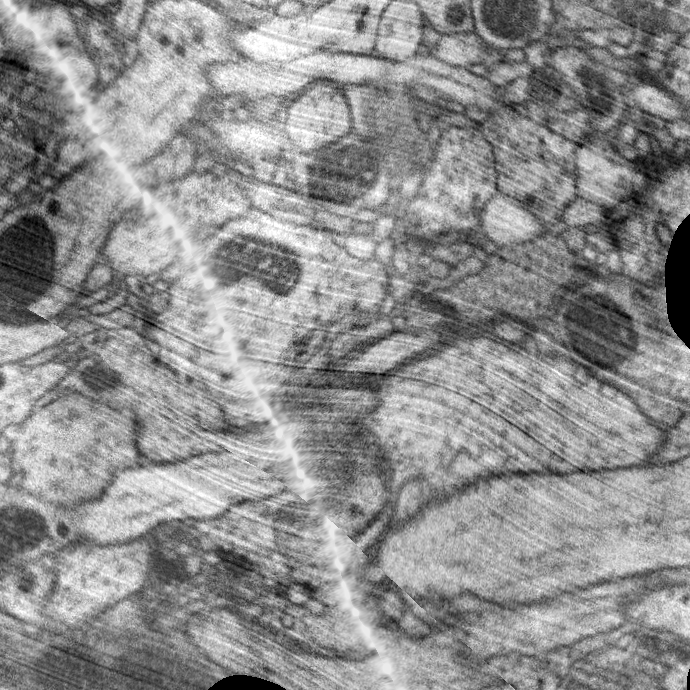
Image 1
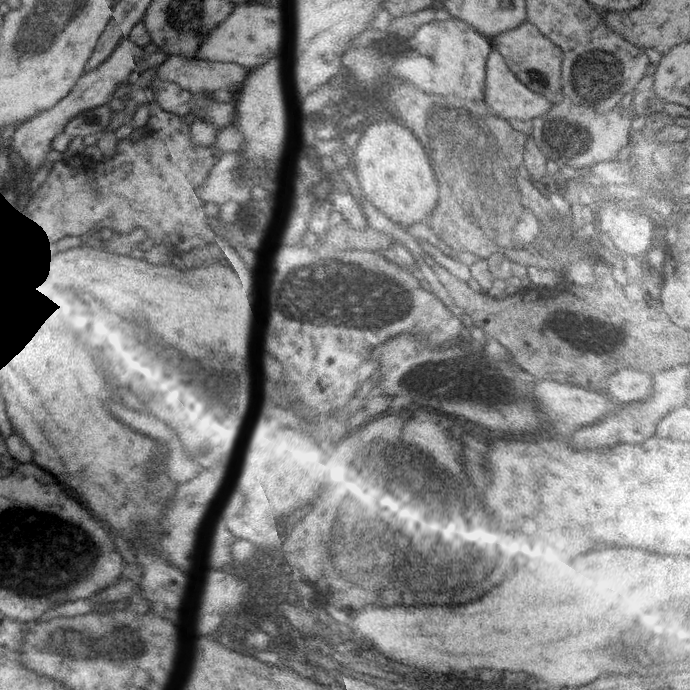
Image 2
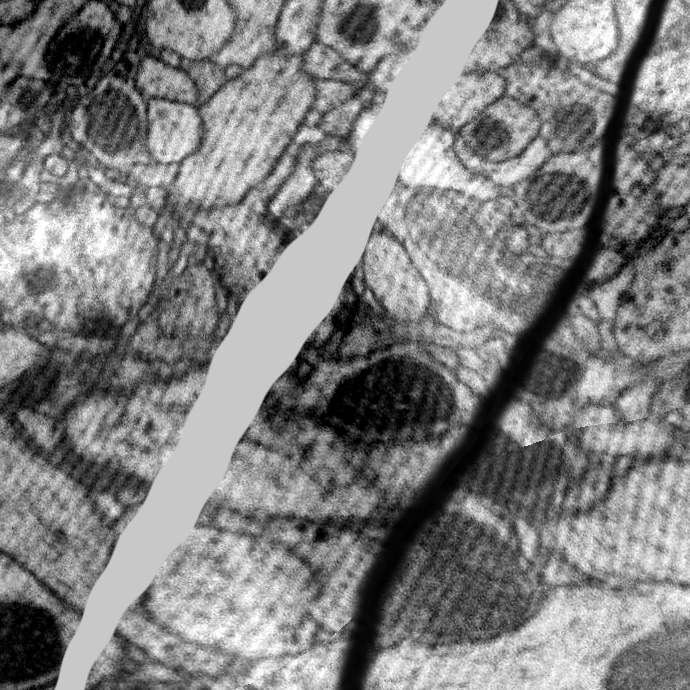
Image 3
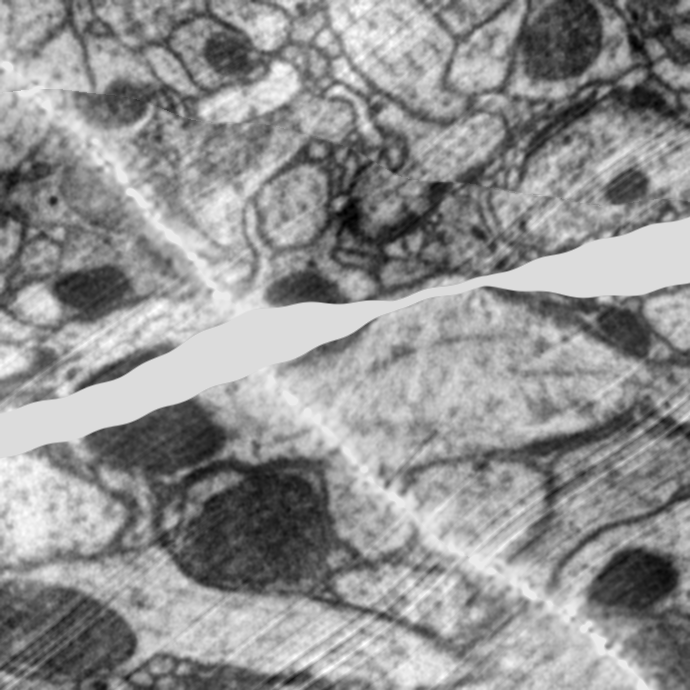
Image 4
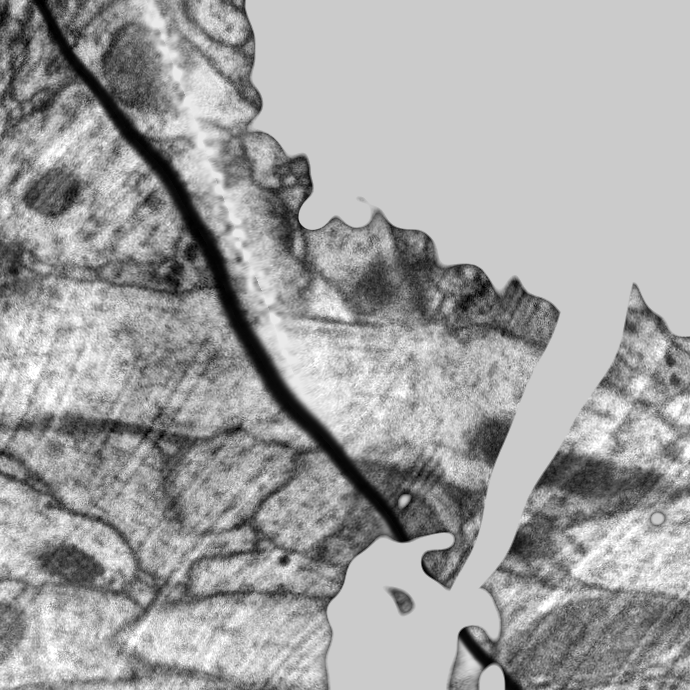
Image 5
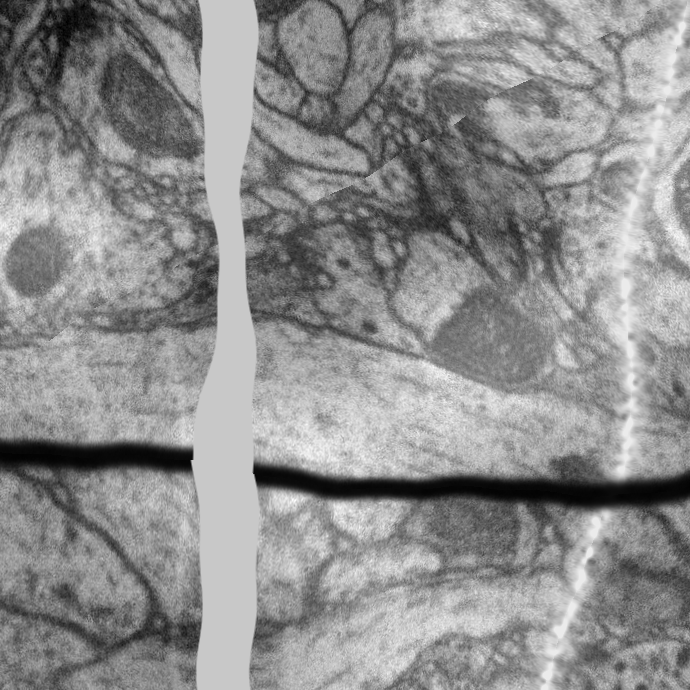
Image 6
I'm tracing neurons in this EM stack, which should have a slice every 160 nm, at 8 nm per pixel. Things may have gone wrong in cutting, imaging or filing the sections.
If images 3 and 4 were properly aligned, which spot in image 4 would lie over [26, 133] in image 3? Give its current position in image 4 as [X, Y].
[671, 36]

